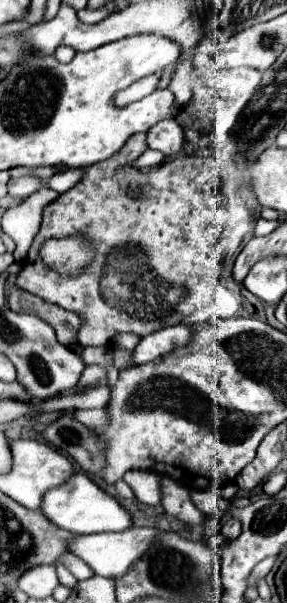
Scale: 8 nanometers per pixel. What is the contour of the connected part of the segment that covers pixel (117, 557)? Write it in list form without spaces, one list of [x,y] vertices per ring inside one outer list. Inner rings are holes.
[[[128,528],[124,532],[100,532],[100,534],[82,534],[70,540],[70,552],[80,556],[98,576],[104,578],[118,578],[124,576],[132,564],[138,562],[138,556],[146,554],[146,548],[154,544],[154,540],[160,536],[162,530],[158,528]]]

